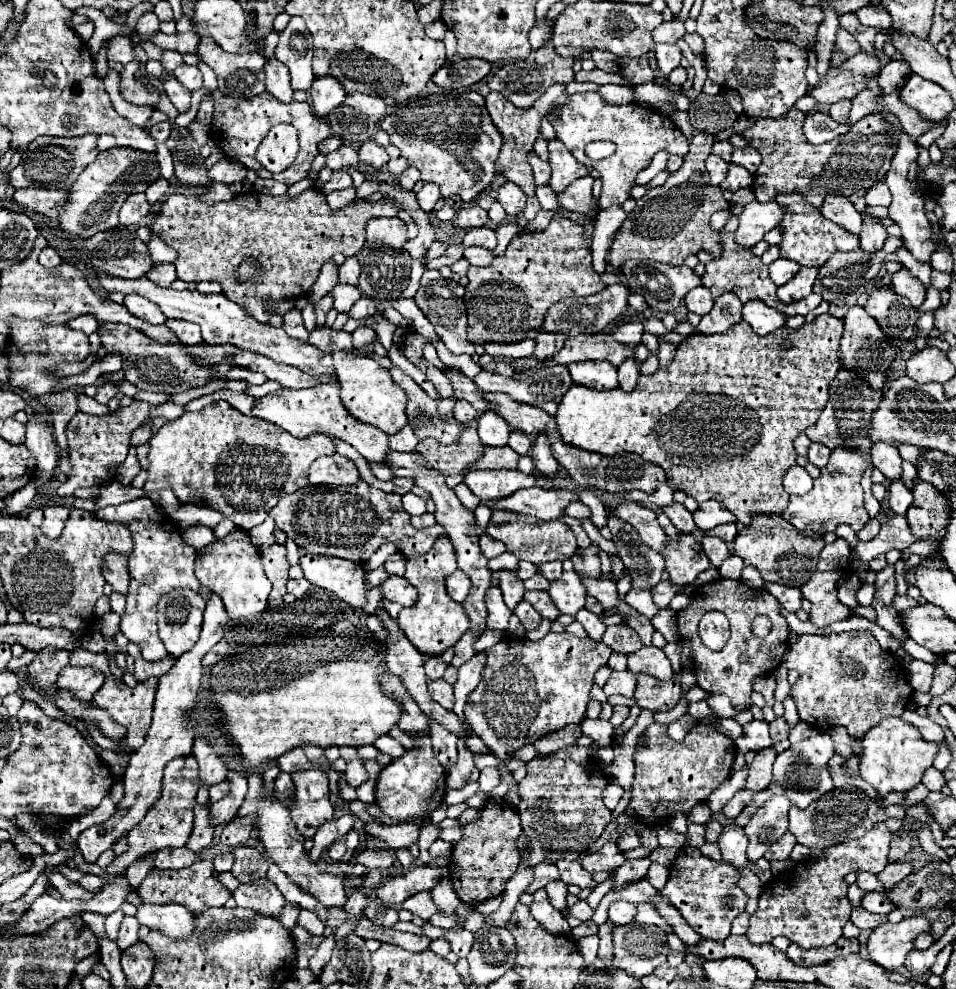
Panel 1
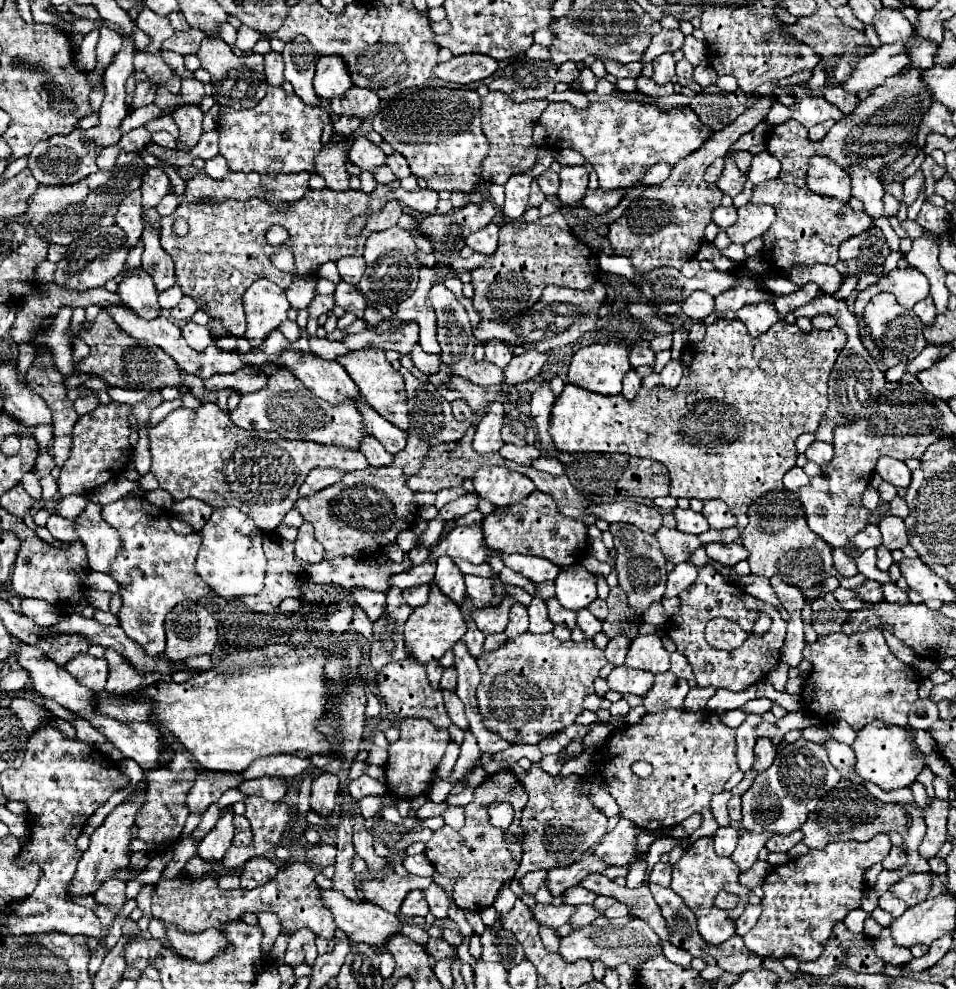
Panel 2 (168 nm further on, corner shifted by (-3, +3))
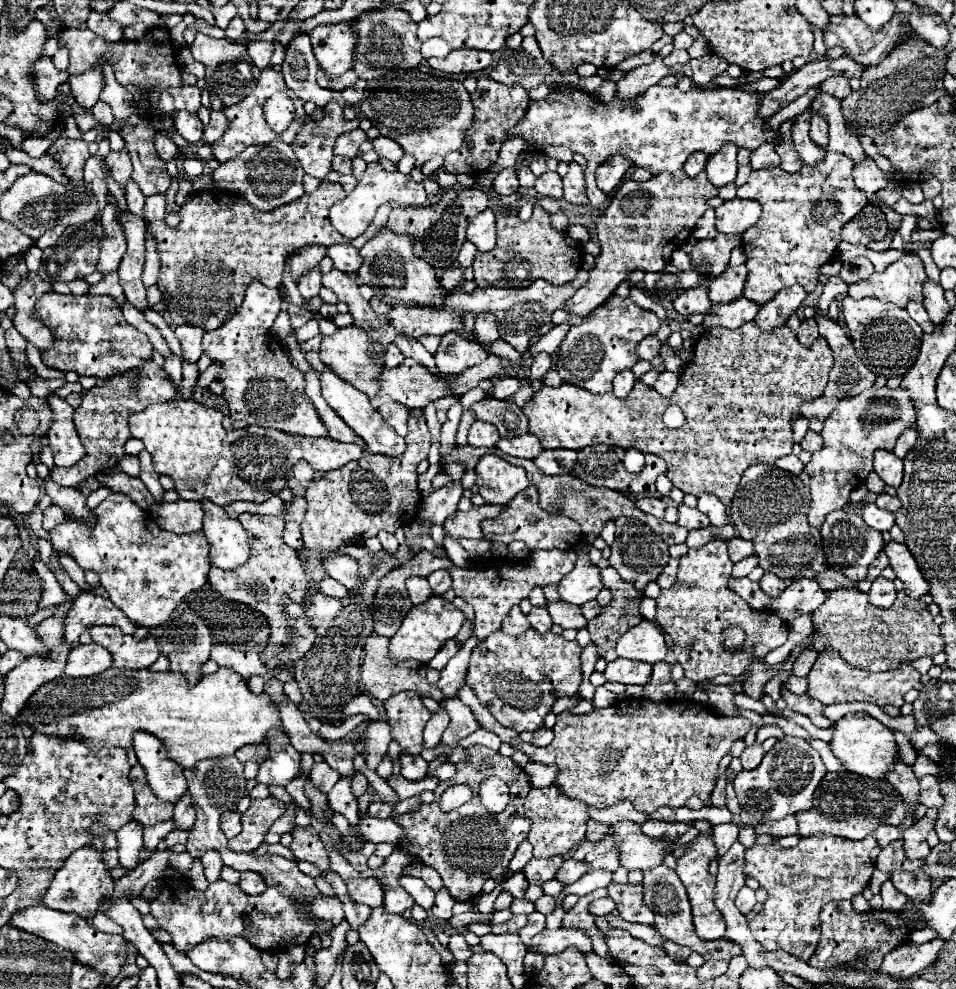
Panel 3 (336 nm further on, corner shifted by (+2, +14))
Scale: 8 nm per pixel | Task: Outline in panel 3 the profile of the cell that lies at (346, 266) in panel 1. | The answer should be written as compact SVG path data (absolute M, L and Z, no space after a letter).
M332 245L328 247L328 257L334 261L334 267L344 273L356 273L362 265L362 255L352 245Z

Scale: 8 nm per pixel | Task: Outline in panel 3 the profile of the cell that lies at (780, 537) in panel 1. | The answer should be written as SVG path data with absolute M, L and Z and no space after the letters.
M758 463L744 471L730 503L730 519L738 537L756 545L758 565L780 579L788 579L802 577L806 571L820 573L828 567L820 545L820 531L812 529L808 523L808 509L810 489L796 475L782 471L776 465Z

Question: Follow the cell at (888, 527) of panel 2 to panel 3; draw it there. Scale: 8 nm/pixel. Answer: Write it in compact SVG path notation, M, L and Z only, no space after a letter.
M874 503L864 505L862 509L862 519L876 531L888 531L894 525L894 513L886 513L882 509L878 509Z

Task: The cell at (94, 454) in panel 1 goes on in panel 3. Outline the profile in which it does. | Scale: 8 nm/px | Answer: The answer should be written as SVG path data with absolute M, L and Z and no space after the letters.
M152 359L144 361L140 367L118 373L116 377L108 377L108 381L98 381L96 387L84 391L80 407L74 411L74 425L80 435L82 445L86 447L86 457L80 459L70 469L54 467L50 469L50 477L64 487L76 487L90 475L96 475L104 469L112 469L120 463L124 455L124 443L130 439L128 415L140 411L152 403L166 403L176 399L178 389L170 381L168 373L156 365Z

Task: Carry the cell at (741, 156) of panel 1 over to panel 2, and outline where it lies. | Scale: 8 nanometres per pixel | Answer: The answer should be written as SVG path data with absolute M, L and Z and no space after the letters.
M759 152L759 154L753 154L753 160L747 172L749 172L747 174L749 182L757 186L761 182L773 180L779 176L779 162L769 152Z

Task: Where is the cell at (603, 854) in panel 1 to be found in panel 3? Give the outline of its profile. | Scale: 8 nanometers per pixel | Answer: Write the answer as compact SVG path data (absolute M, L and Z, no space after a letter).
M552 857L552 859L530 859L528 865L522 869L524 877L528 879L528 883L534 885L542 885L544 881L554 879L554 873L558 871L558 867L562 865L562 857Z

